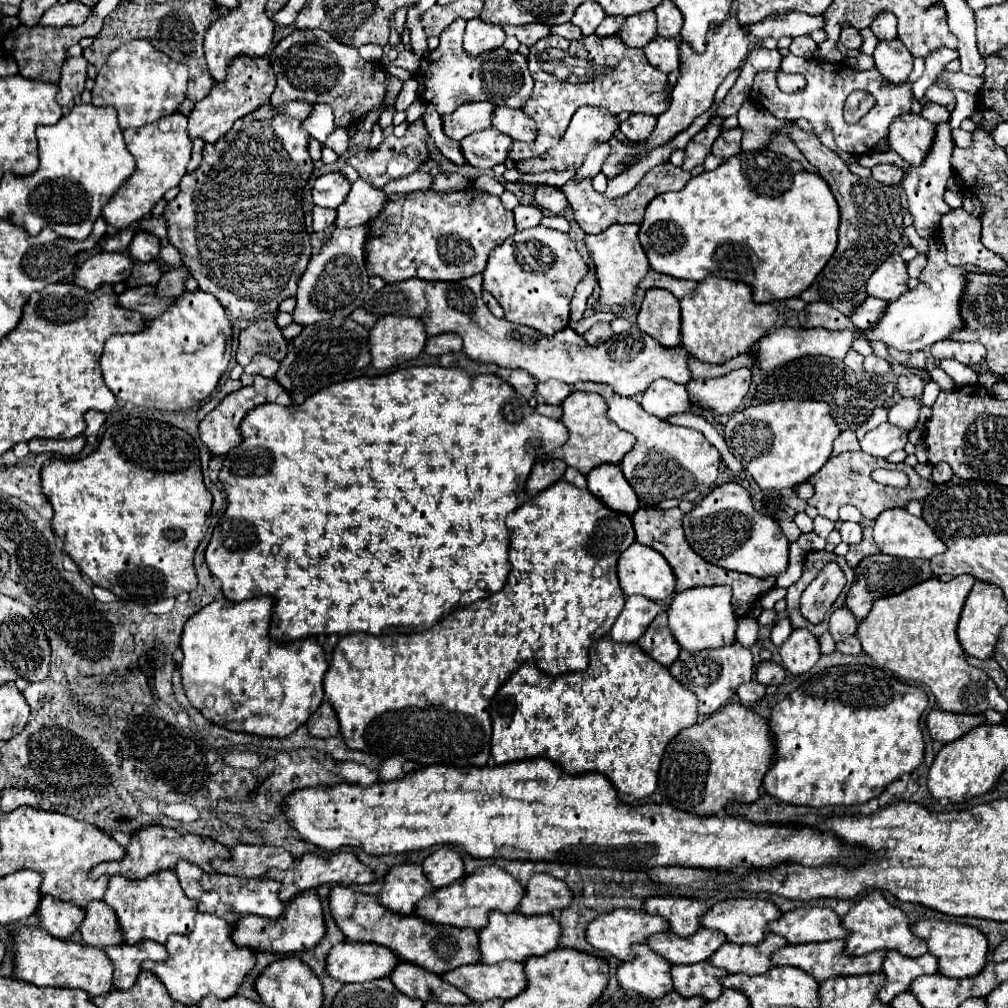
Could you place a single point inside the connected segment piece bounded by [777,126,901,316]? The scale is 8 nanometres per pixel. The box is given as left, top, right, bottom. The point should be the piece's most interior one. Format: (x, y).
(867, 234)

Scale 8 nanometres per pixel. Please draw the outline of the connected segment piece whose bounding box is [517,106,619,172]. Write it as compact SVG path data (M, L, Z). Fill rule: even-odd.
M581 106L581 108L573 114L573 118L571 118L571 122L569 122L569 126L567 126L567 132L563 134L561 142L559 142L555 148L547 150L541 158L521 160L521 162L517 162L517 166L519 166L521 172L563 170L563 168L569 168L569 166L579 168L579 166L583 164L583 160L585 160L585 154L591 150L591 146L593 146L595 142L611 140L617 130L619 130L619 120L617 120L617 116L605 112L605 108L599 108L599 106Z

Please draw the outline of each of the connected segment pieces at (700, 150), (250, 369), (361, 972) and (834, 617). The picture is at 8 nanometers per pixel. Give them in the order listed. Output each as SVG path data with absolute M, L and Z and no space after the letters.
M713 116L713 120L699 134L693 136L693 140L685 148L685 162L683 162L685 170L691 170L693 166L703 164L705 156L711 154L711 146L715 142L715 138L721 134L723 120L725 118L721 118L721 116Z
M257 354L257 356L245 366L245 372L243 372L243 376L241 376L241 382L243 382L243 386L249 386L249 384L253 384L253 376L255 376L255 374L261 374L261 376L265 376L265 378L273 378L273 376L277 374L277 370L279 370L279 362L277 362L277 360L271 360L271 358L265 356L265 354Z
M341 942L329 950L325 972L345 984L369 982L389 976L397 964L397 956L393 956L389 948L381 948L379 944Z
M837 608L829 618L829 632L835 642L841 642L853 636L857 630L857 618L849 612L849 608Z

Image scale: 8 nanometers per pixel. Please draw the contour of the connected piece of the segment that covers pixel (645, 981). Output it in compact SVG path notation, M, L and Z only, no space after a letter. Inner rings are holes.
M633 944L635 958L631 962L621 962L617 968L617 982L625 990L637 990L645 998L665 996L673 990L669 968L663 956L651 952L647 944Z

